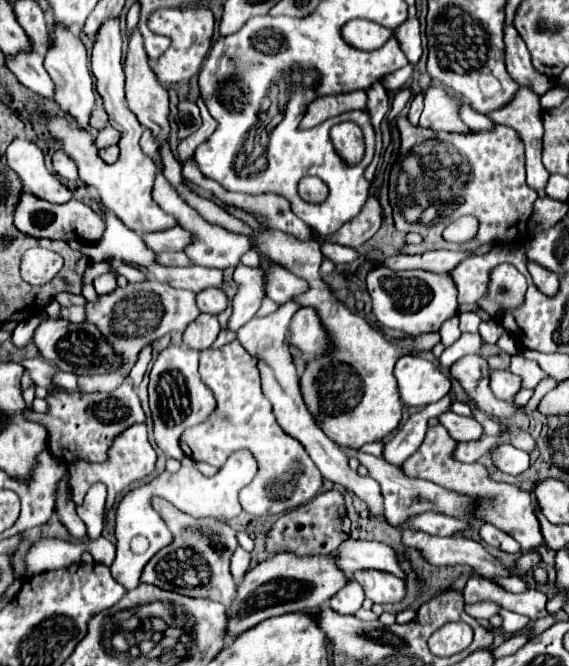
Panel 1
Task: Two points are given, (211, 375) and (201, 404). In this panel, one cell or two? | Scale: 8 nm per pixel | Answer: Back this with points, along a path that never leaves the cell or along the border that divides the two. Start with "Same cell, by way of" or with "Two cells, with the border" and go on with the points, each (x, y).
Two cells, with the border (185, 456), (179, 444), (181, 434), (187, 428), (204, 422), (212, 414), (216, 406), (214, 394), (201, 380), (199, 367)

